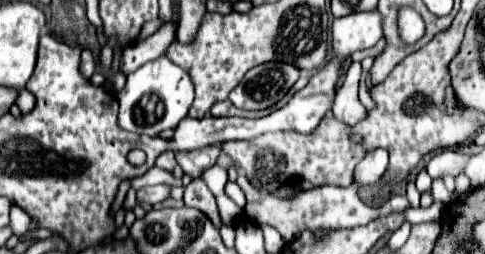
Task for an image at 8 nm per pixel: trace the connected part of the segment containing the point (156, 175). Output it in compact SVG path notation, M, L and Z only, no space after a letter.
M152 167L146 175L132 179L132 181L130 181L130 187L138 191L138 189L142 189L142 187L160 185L160 183L164 183L164 185L182 185L182 181L180 181L180 179L174 179L174 175L170 175L168 171L160 171L158 167Z

